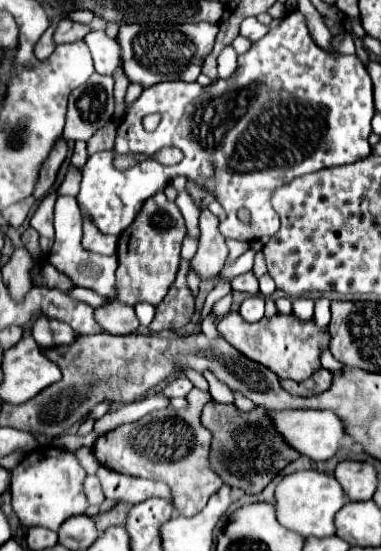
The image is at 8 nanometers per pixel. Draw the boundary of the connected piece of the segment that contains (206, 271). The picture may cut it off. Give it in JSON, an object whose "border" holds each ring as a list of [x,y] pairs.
{"border":[[[204,209],[200,215],[200,231],[202,235],[198,243],[198,253],[192,259],[192,267],[198,271],[200,279],[208,279],[222,271],[228,257],[228,247],[222,233],[218,231],[218,217],[212,215],[208,209]]]}

